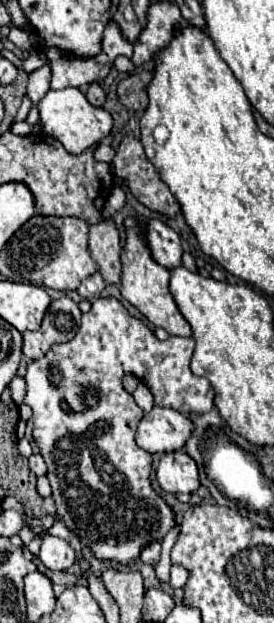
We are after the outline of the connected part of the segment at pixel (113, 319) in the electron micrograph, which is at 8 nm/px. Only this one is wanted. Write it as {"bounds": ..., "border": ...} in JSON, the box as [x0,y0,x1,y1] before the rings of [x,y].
{"bounds":[24,297,214,565],"border":[[[100,297],[92,303],[92,309],[82,315],[80,331],[72,341],[54,345],[42,359],[34,359],[26,367],[24,403],[34,411],[34,441],[48,465],[46,477],[52,485],[56,511],[64,519],[66,527],[76,533],[82,545],[90,547],[98,559],[112,559],[118,565],[128,565],[140,555],[140,549],[146,543],[162,541],[164,535],[176,525],[174,513],[150,485],[152,455],[140,449],[134,441],[138,421],[142,419],[142,409],[122,387],[122,375],[132,373],[144,381],[157,405],[174,407],[184,415],[208,413],[214,407],[214,389],[210,387],[208,379],[192,375],[192,351],[192,337],[168,337],[168,341],[158,341],[142,321],[132,317],[122,307],[118,299]]]}

